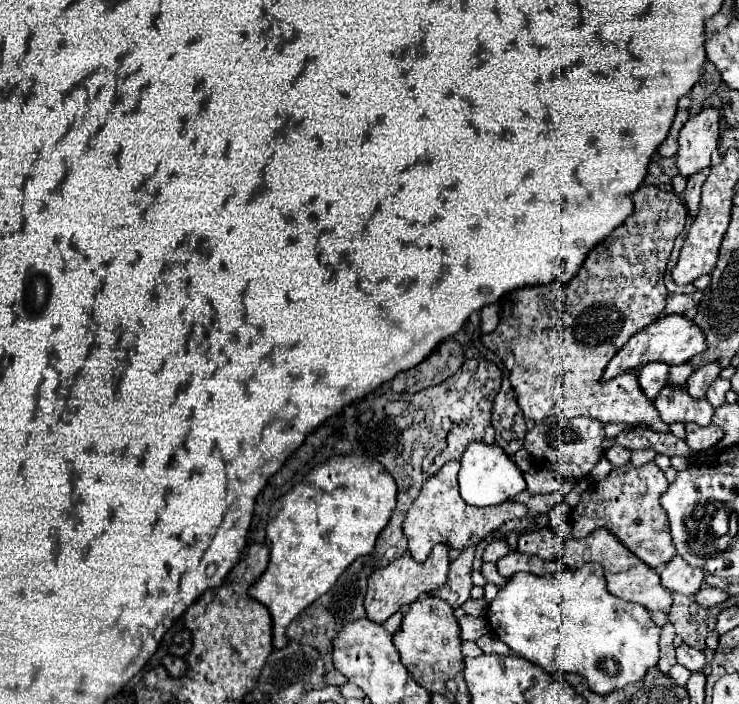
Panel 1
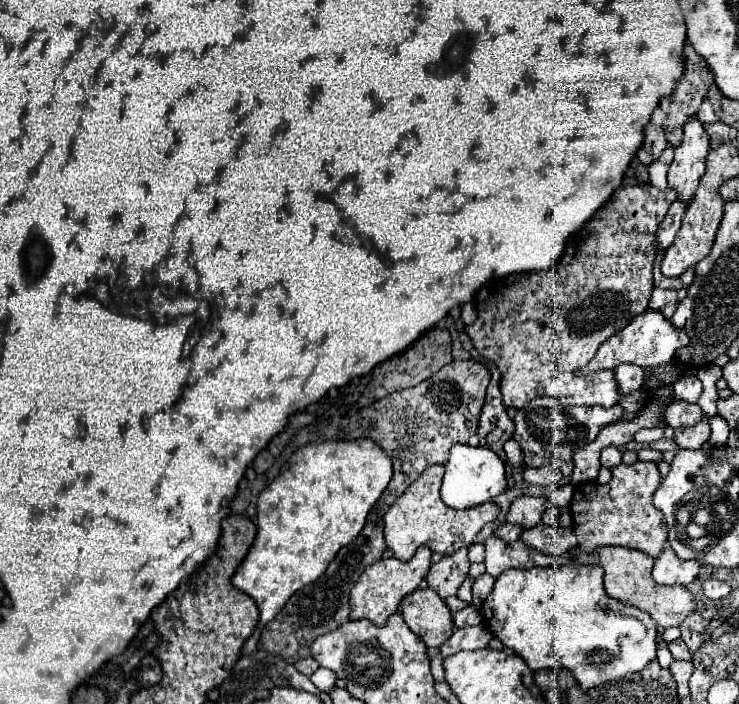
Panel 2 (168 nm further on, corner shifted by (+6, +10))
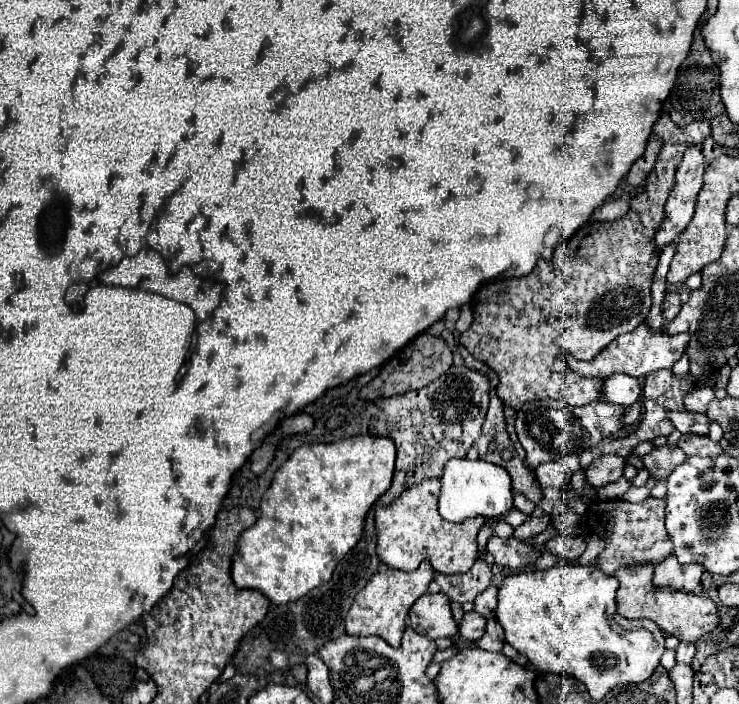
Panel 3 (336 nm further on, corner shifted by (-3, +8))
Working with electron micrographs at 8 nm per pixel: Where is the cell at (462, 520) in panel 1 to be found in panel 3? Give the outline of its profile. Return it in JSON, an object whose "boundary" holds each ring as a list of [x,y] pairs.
{"boundary":[[[439,478],[423,480],[405,490],[393,504],[375,512],[377,554],[387,566],[411,572],[427,558],[437,572],[457,574],[467,572],[477,560],[477,534],[485,524],[483,516],[475,516],[459,524],[443,520],[437,512],[439,486]]]}

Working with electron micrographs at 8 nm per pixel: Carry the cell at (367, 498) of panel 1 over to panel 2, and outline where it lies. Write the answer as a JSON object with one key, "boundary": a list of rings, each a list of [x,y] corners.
{"boundary":[[[370,438],[328,440],[302,446],[288,470],[258,494],[256,538],[232,576],[232,584],[252,596],[260,608],[258,628],[242,646],[240,656],[258,650],[258,630],[282,610],[294,592],[318,580],[338,550],[360,534],[370,508],[382,496],[382,484],[390,478],[392,462]]]}

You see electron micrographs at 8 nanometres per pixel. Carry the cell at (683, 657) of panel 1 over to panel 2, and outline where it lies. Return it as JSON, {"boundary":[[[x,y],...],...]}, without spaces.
{"boundary":[[[682,640],[670,642],[668,648],[670,648],[670,652],[672,652],[672,656],[674,656],[676,660],[690,660],[690,658],[692,658],[692,654],[686,650],[686,644],[684,644]]]}

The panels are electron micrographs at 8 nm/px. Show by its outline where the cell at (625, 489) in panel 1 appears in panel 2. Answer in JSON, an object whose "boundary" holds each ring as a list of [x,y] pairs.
{"boundary":[[[654,462],[618,464],[614,466],[612,480],[606,486],[596,482],[576,486],[570,514],[574,520],[574,534],[578,536],[578,548],[594,552],[600,546],[624,546],[656,558],[666,548],[668,538],[662,514],[658,514],[652,504],[652,494],[658,486],[660,472]]]}

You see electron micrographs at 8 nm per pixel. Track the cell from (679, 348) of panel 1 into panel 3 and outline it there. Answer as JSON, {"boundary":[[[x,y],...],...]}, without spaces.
{"boundary":[[[641,324],[637,326],[633,332],[629,334],[623,334],[619,336],[615,342],[611,342],[601,354],[597,354],[591,362],[579,362],[575,360],[573,356],[567,356],[567,364],[573,372],[581,374],[581,376],[599,376],[599,378],[607,378],[615,372],[623,372],[623,374],[629,374],[629,376],[635,376],[635,378],[641,378],[641,376],[647,376],[655,370],[671,370],[675,360],[679,360],[685,352],[689,344],[689,336],[671,336],[667,332],[651,332],[651,328],[647,328],[647,324]]]}

